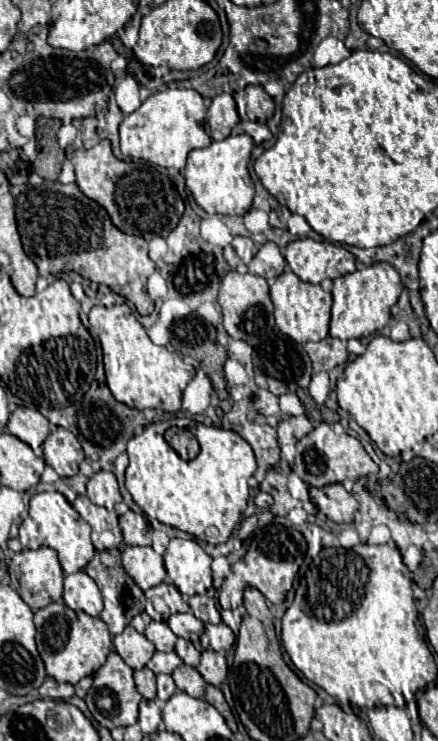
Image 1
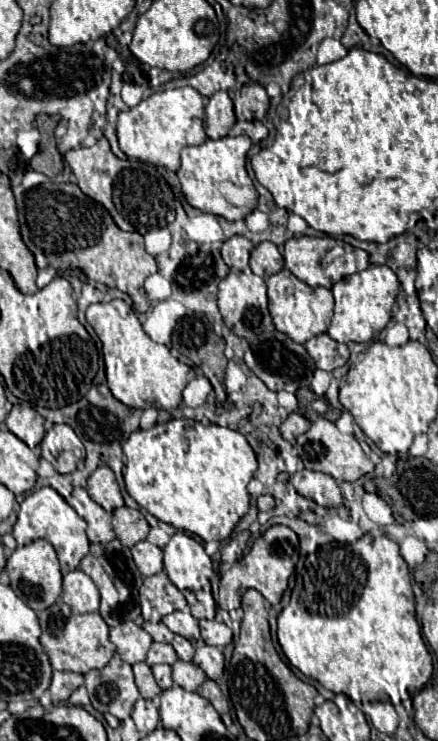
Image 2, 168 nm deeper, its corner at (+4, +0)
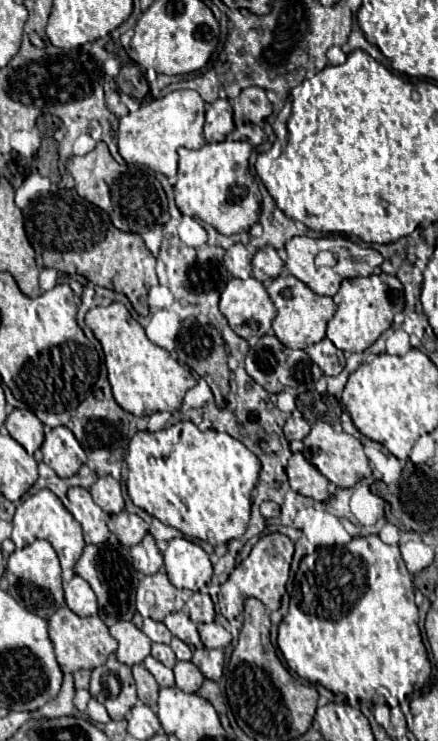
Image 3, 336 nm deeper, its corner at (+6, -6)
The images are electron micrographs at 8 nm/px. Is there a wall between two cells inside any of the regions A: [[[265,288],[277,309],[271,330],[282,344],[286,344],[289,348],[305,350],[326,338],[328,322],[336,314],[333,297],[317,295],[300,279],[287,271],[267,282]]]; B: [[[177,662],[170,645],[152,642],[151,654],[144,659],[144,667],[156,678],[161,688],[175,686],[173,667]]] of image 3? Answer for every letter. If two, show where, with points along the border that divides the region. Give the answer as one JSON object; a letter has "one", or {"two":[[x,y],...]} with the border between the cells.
{"A":"one","B":{"two":[[151,653],[155,658],[172,669]]}}

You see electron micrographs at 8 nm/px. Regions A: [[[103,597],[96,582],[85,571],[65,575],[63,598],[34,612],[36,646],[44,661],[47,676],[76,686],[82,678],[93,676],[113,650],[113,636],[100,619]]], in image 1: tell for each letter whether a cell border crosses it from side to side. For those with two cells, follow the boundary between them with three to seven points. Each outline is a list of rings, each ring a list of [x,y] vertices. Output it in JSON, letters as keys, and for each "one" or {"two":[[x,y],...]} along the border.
{"A":{"two":[[62,599],[74,610],[83,610],[89,615],[98,616]]}}

